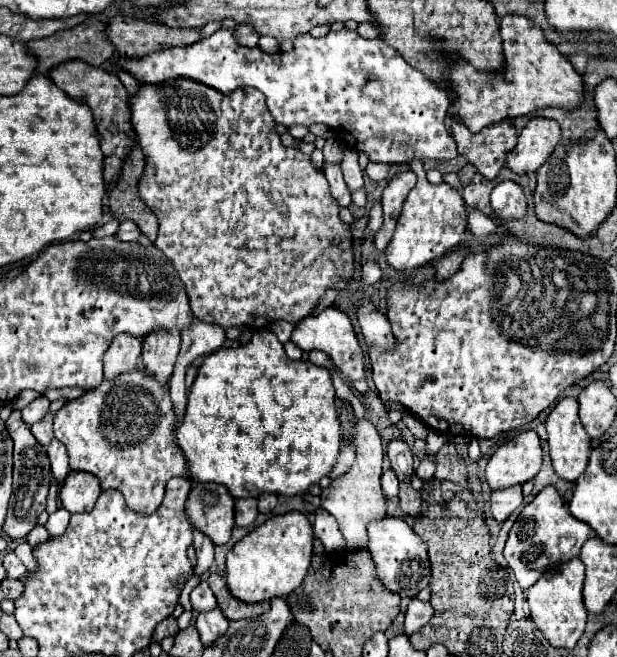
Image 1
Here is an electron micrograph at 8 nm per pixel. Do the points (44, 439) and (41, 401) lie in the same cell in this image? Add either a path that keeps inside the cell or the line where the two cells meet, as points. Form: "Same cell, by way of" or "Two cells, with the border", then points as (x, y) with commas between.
Two cells, with the border (31, 427), (36, 422), (39, 422), (42, 418), (44, 418), (44, 416), (48, 413), (48, 410), (50, 409), (51, 403)

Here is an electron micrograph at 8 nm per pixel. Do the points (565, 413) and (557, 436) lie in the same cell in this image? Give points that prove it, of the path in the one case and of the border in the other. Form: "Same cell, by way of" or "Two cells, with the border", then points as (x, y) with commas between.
Same cell, by way of (555, 428)

